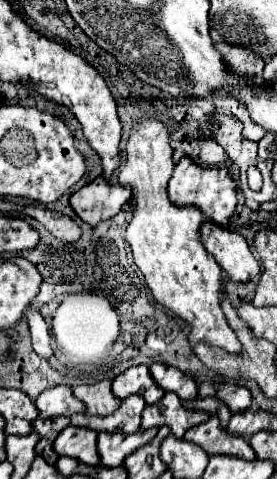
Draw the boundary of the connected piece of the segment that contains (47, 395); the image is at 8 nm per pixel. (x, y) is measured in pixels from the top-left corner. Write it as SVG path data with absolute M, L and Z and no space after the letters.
M54 386L44 390L36 398L36 408L40 410L40 418L52 416L72 416L78 412L86 412L82 400L76 400L70 386Z

